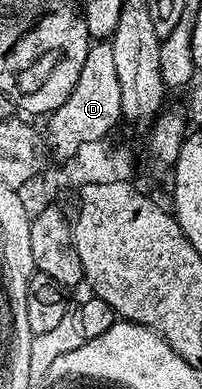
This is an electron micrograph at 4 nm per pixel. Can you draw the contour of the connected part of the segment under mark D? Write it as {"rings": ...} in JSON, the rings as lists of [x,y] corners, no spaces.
{"rings":[[[93,42],[78,76],[77,84],[68,99],[47,118],[48,127],[44,139],[49,152],[63,161],[76,153],[84,143],[105,140],[108,134],[123,118],[121,111],[121,83],[115,68],[114,51],[111,42]]]}

